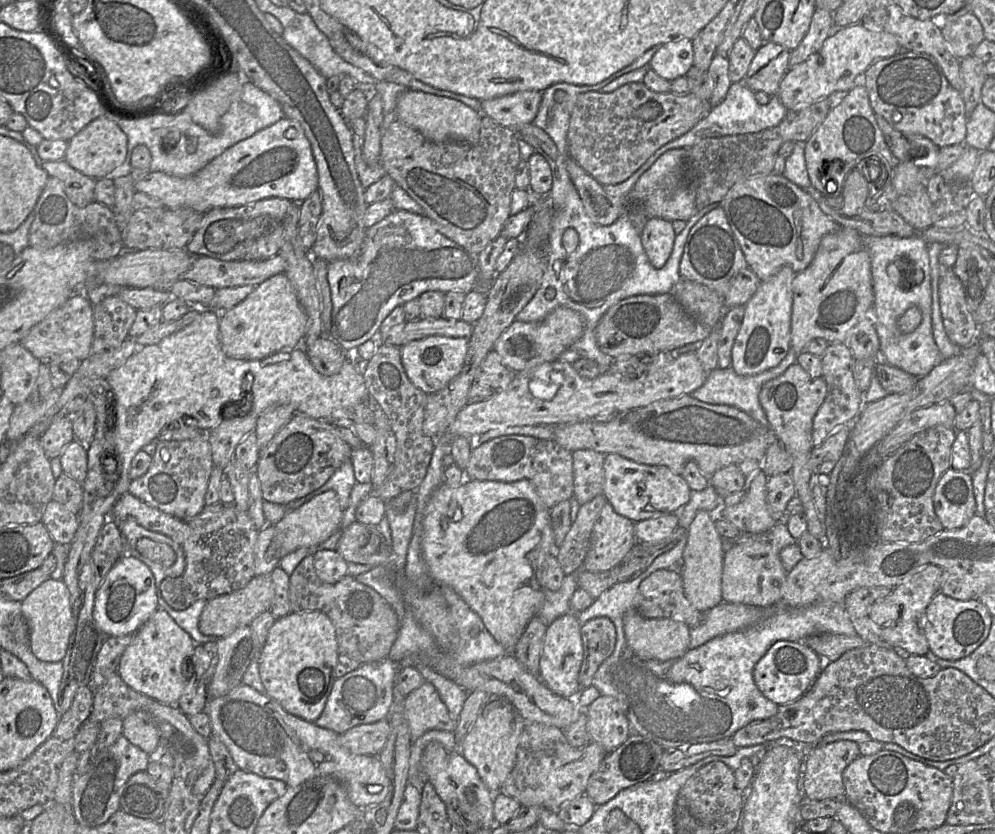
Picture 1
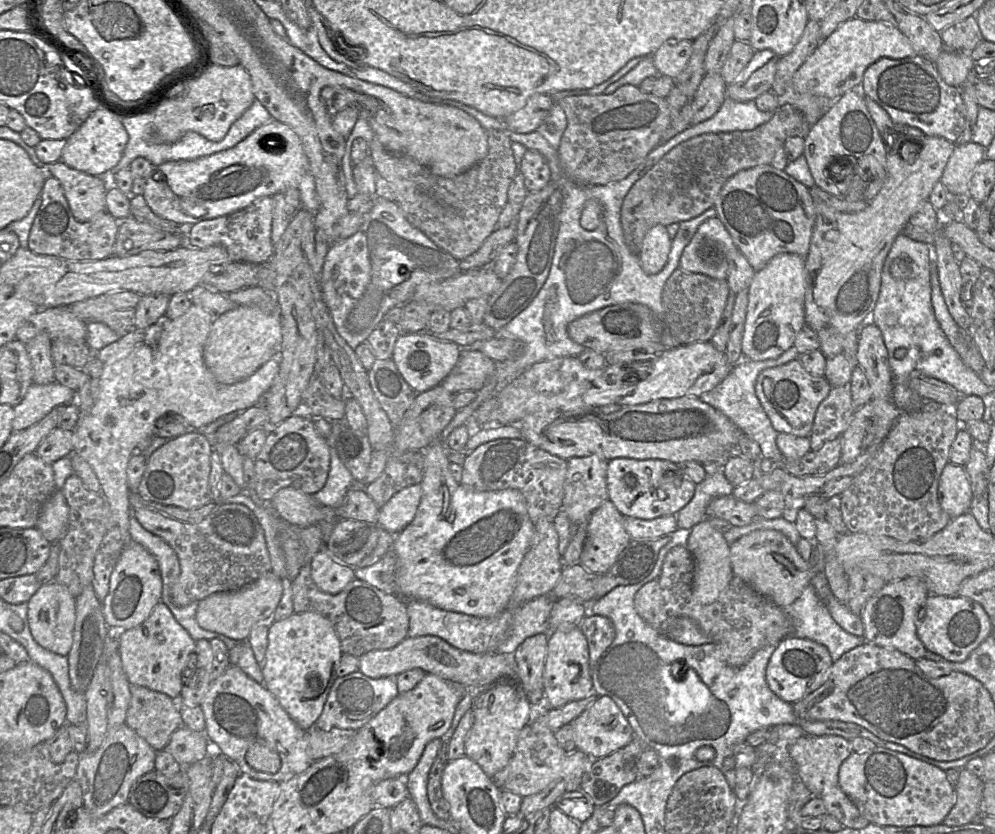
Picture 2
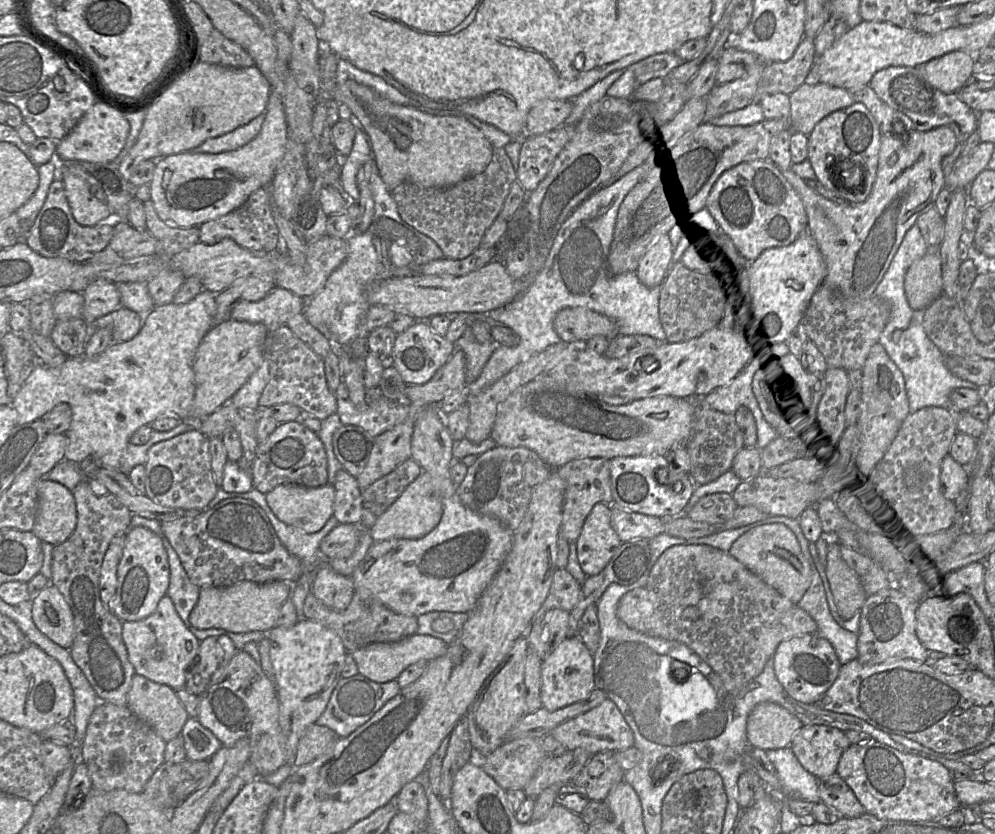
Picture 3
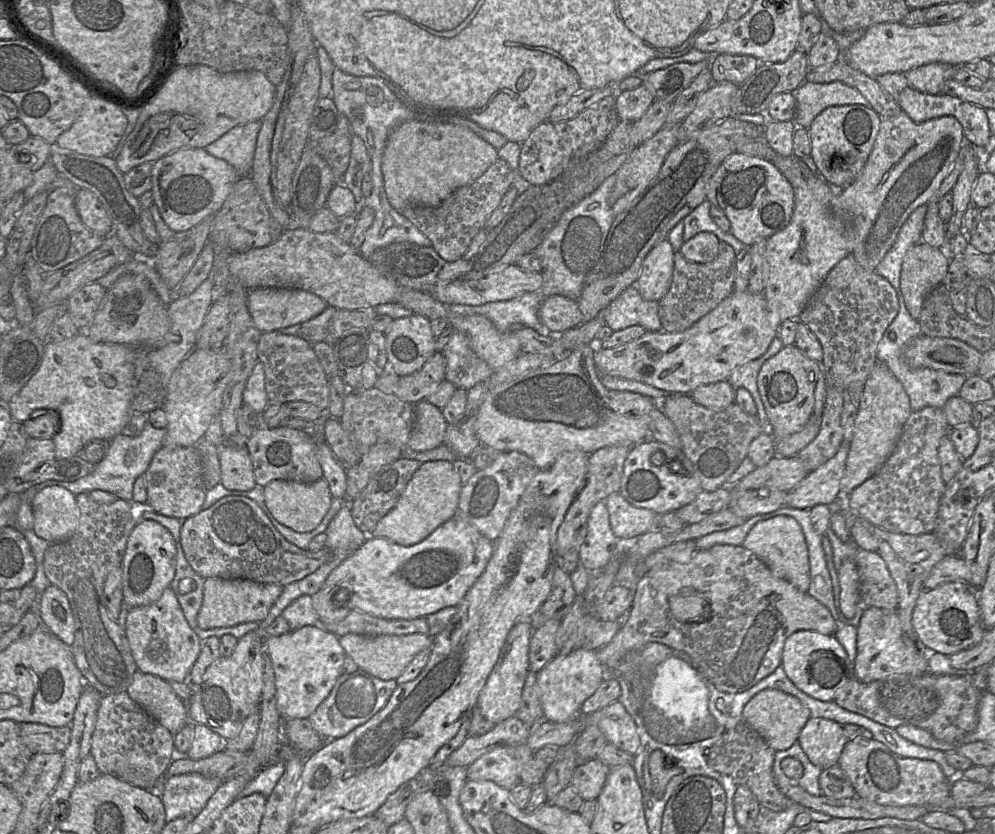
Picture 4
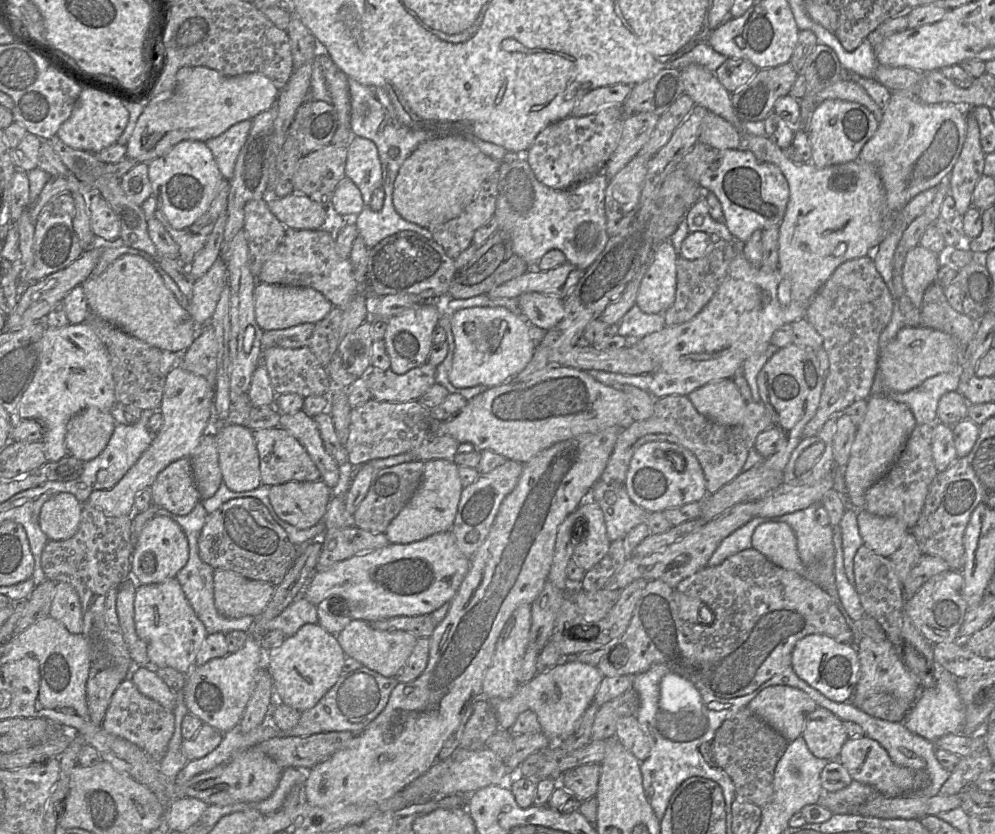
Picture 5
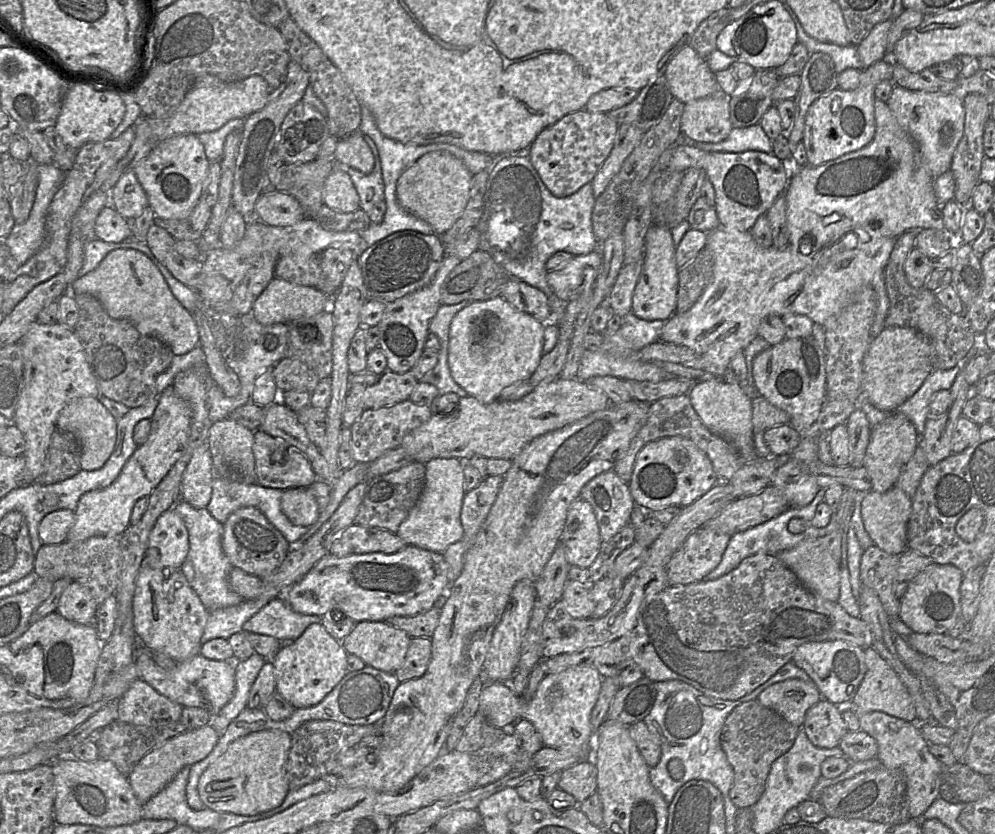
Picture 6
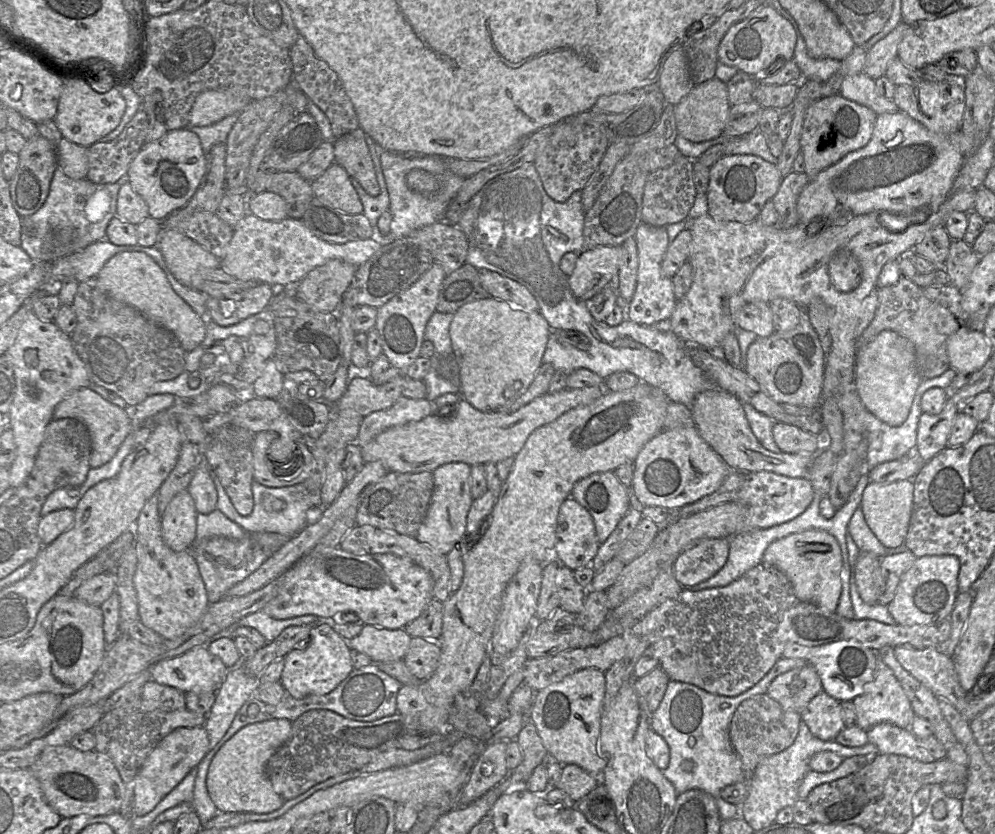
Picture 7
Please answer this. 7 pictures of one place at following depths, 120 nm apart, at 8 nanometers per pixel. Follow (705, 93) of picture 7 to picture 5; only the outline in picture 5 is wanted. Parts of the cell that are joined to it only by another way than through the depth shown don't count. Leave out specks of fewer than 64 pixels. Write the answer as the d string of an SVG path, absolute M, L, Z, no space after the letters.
M711 111L702 119L699 141L719 150L742 148L742 136L737 129Z

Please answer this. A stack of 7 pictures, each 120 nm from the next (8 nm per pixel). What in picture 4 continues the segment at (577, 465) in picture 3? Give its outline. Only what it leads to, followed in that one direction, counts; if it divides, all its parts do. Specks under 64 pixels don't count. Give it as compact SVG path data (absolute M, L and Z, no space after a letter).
M626 445L608 446L589 455L585 485L568 508L558 528L557 553L559 557L571 549L577 549L583 542L592 508L599 501L604 501L609 495L619 491L624 463L631 448L632 446Z

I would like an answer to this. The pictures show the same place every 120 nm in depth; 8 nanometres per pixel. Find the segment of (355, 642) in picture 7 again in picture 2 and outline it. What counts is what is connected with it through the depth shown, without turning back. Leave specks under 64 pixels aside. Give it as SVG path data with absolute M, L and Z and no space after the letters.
M431 635L406 637L391 649L372 650L359 657L358 671L372 679L398 676L414 668L420 668L426 674L434 674L444 680L461 684L470 691L480 691L496 678L511 681L517 679L517 666L513 654L467 652Z

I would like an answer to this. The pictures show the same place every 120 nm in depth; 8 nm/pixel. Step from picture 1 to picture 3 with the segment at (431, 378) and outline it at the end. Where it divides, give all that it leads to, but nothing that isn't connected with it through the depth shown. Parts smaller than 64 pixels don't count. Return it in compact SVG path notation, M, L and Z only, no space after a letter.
M417 320L407 330L397 334L393 346L393 366L407 385L425 384L449 360L456 349L456 344L435 333L427 321Z

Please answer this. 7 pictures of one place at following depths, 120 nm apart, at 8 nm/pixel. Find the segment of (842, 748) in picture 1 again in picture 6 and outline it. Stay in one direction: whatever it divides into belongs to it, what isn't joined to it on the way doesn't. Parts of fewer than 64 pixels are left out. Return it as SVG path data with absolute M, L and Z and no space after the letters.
M824 698L807 710L801 728L814 746L824 749L839 746L848 732L842 708Z

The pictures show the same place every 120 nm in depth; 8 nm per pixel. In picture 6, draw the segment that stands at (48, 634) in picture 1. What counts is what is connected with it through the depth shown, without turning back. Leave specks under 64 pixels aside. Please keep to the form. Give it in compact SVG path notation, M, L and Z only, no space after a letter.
M73 581L61 594L56 612L72 622L94 625L98 608L89 588Z

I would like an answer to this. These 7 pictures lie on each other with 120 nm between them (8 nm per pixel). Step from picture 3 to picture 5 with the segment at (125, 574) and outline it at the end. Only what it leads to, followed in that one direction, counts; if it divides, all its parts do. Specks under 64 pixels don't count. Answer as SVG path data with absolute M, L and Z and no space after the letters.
M155 516L142 529L134 542L131 556L131 578L137 584L156 584L175 578L189 558L189 544L181 526L168 516Z

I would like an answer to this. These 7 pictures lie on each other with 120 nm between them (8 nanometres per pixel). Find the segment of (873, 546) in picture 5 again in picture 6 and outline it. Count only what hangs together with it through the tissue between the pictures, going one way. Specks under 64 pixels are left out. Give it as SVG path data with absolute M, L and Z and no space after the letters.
M893 486L883 493L869 490L863 494L861 516L865 530L874 545L889 554L900 555L907 549L907 528L911 512L912 498L898 487Z

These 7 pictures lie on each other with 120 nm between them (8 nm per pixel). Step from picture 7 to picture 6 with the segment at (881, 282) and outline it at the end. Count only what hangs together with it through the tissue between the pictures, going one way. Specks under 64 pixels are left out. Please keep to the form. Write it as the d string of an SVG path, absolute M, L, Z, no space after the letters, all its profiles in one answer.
M906 231L896 239L895 246L884 268L884 279L889 309L884 322L885 327L898 326L913 328L926 335L933 344L934 370L947 370L957 364L966 363L967 353L976 345L978 335L972 329L964 313L953 314L936 298L935 293L926 289L913 288L904 273L904 262L915 247L916 231Z

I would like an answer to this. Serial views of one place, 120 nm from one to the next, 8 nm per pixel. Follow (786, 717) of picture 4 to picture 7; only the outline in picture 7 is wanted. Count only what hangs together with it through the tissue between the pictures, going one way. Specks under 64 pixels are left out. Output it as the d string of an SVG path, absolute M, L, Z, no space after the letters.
M808 664L777 676L766 693L784 709L801 713L810 700L821 691L821 679L815 668Z

